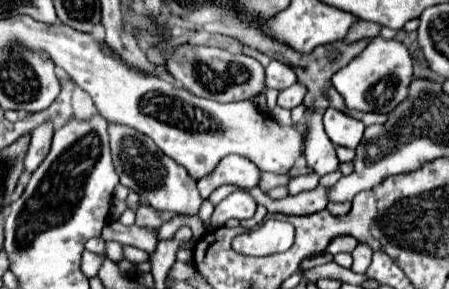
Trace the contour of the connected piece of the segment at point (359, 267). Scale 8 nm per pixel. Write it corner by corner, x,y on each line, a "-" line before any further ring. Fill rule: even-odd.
358,243
356,249
352,251
352,257
354,257
354,265
352,265
352,271
358,271
362,273
368,265
370,265
370,257
372,257
372,247
368,243

